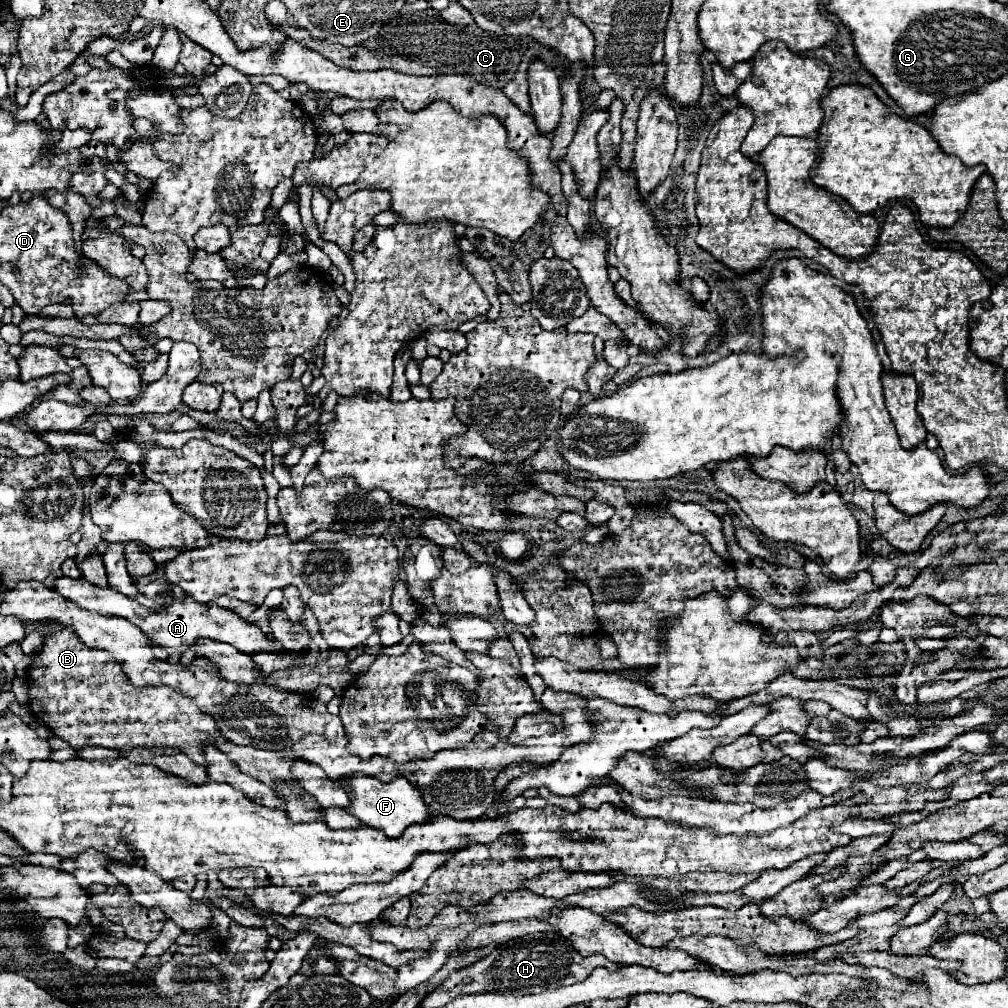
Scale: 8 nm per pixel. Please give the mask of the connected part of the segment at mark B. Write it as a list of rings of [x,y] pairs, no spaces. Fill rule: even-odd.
[[[55,629],[45,633],[43,637],[45,645],[43,651],[37,653],[33,659],[27,675],[27,687],[31,697],[31,711],[45,727],[51,729],[51,733],[67,741],[75,751],[85,745],[99,745],[109,749],[177,747],[179,751],[185,751],[185,755],[195,763],[205,765],[201,747],[207,745],[207,735],[219,735],[219,731],[215,727],[215,721],[205,711],[201,711],[191,697],[175,691],[173,687],[133,687],[129,679],[125,679],[125,673],[121,671],[121,665],[117,661],[105,661],[103,651],[85,647],[69,629]],[[39,657],[41,663],[47,665],[45,683],[39,681]]]

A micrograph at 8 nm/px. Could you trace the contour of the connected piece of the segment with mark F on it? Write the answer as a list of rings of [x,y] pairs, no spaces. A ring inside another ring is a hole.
[[[351,773],[345,777],[345,791],[349,791],[347,813],[355,815],[363,825],[383,831],[387,837],[397,839],[401,833],[413,825],[429,819],[429,809],[421,797],[421,791],[415,789],[405,777],[397,777],[389,783],[383,783],[365,773]]]

